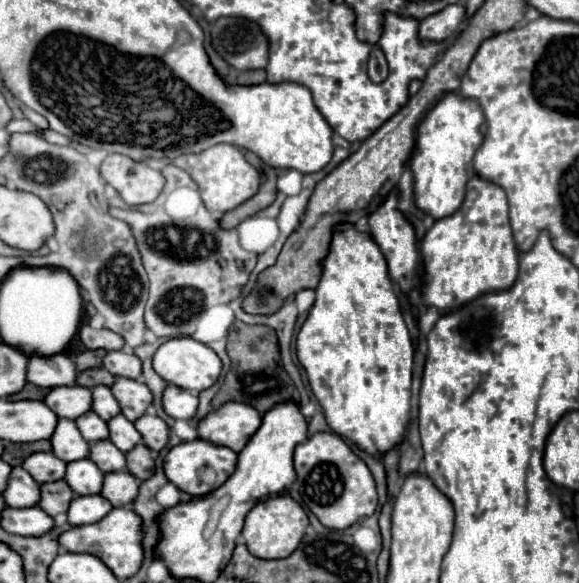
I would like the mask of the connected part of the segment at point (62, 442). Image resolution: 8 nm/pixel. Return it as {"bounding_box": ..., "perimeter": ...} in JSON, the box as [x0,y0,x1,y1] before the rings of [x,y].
{"bounding_box":[49,418,89,462],"perimeter":[[[59,418],[57,428],[49,440],[53,446],[53,454],[65,462],[73,462],[89,456],[89,444],[81,436],[73,420]]]}

